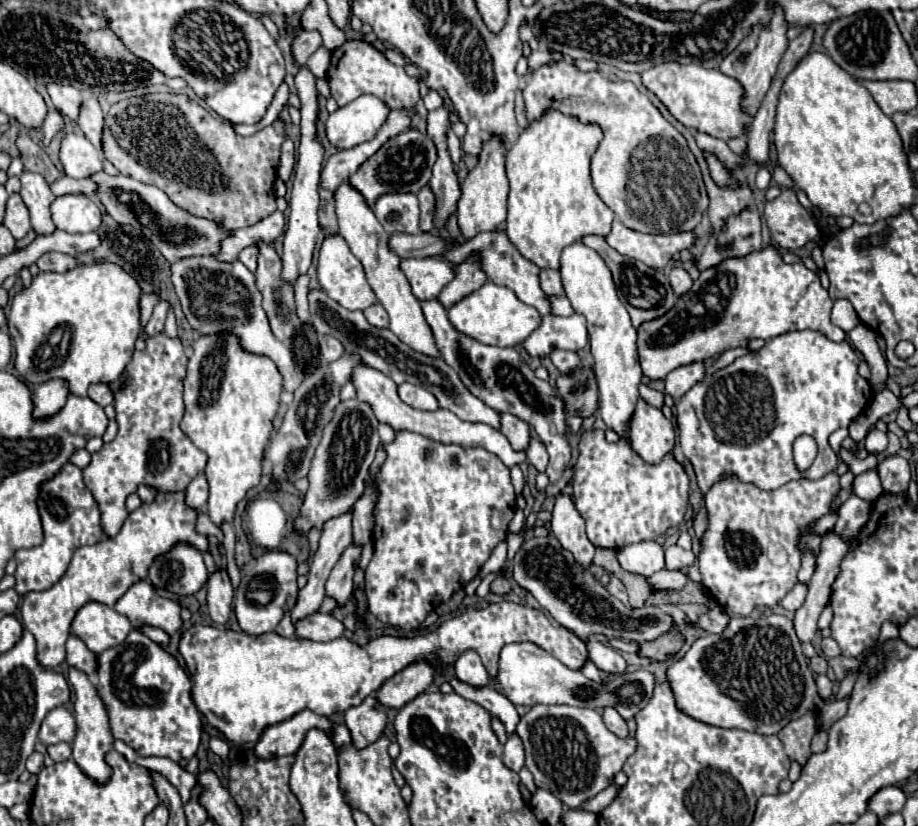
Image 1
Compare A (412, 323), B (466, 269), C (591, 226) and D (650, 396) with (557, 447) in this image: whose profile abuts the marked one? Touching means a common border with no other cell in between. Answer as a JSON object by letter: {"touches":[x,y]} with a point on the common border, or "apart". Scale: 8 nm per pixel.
{"A":{"touches":[431,329]},"B":{"touches":[441,304]},"C":"apart","D":"apart"}

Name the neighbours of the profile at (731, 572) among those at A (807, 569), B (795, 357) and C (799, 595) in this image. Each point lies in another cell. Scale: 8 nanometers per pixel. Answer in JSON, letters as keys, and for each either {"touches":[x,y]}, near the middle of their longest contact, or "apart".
{"A":{"touches":[799,568]},"B":{"touches":[765,489]},"C":{"touches":[786,594]}}

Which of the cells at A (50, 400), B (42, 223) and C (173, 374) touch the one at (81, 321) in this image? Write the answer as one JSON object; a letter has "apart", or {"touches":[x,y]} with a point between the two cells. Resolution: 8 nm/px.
{"A":{"touches":[55,377]},"B":"apart","C":{"touches":[128,362]}}

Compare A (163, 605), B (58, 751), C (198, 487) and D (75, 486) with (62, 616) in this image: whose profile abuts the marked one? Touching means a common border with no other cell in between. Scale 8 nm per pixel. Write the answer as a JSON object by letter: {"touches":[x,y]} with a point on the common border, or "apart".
{"A":{"touches":[127,590]},"B":"apart","C":{"touches":[189,505]},"D":{"touches":[67,566]}}

